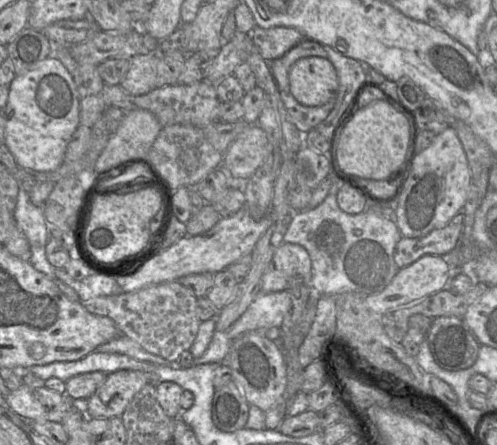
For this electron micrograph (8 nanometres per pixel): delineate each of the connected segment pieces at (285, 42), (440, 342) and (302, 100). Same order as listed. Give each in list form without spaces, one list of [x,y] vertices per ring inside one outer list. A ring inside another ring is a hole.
[[[255,26],[250,37],[254,49],[267,62],[280,58],[305,39],[302,33],[291,27],[263,29]]]
[[[456,316],[433,319],[428,342],[435,362],[449,371],[471,367],[477,360],[481,345],[463,317]]]
[[[311,56],[297,60],[289,71],[288,79],[290,92],[301,105],[321,106],[336,99],[338,75],[327,58]]]

